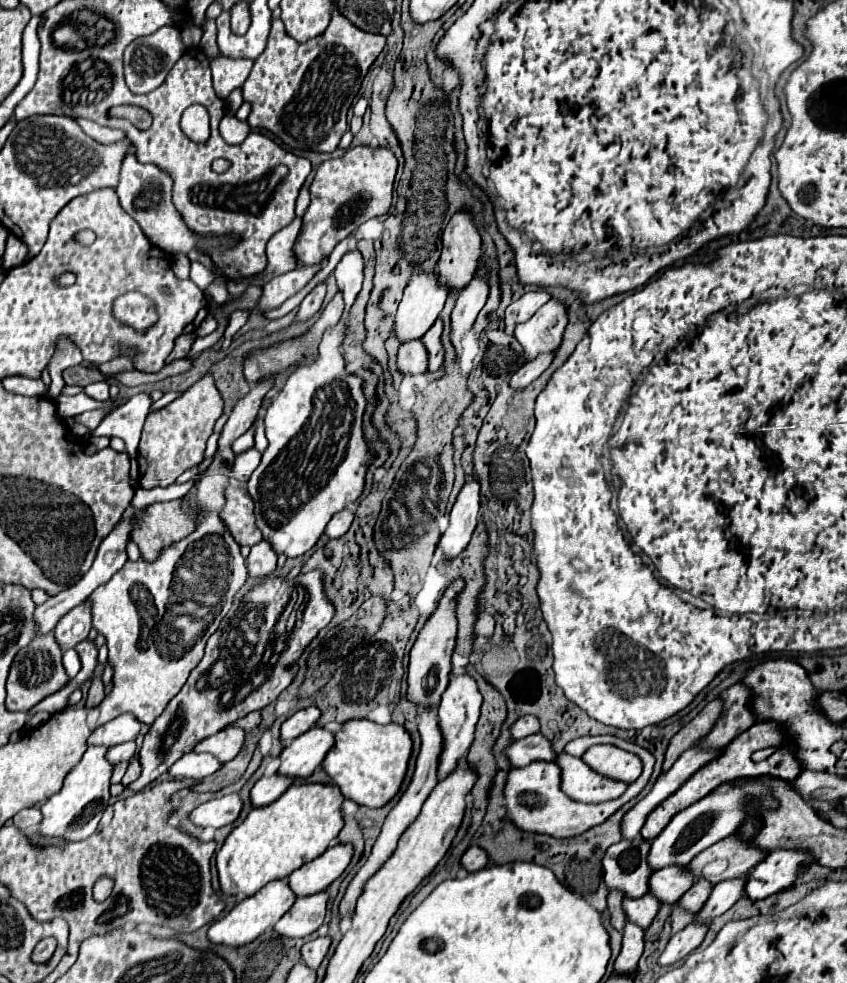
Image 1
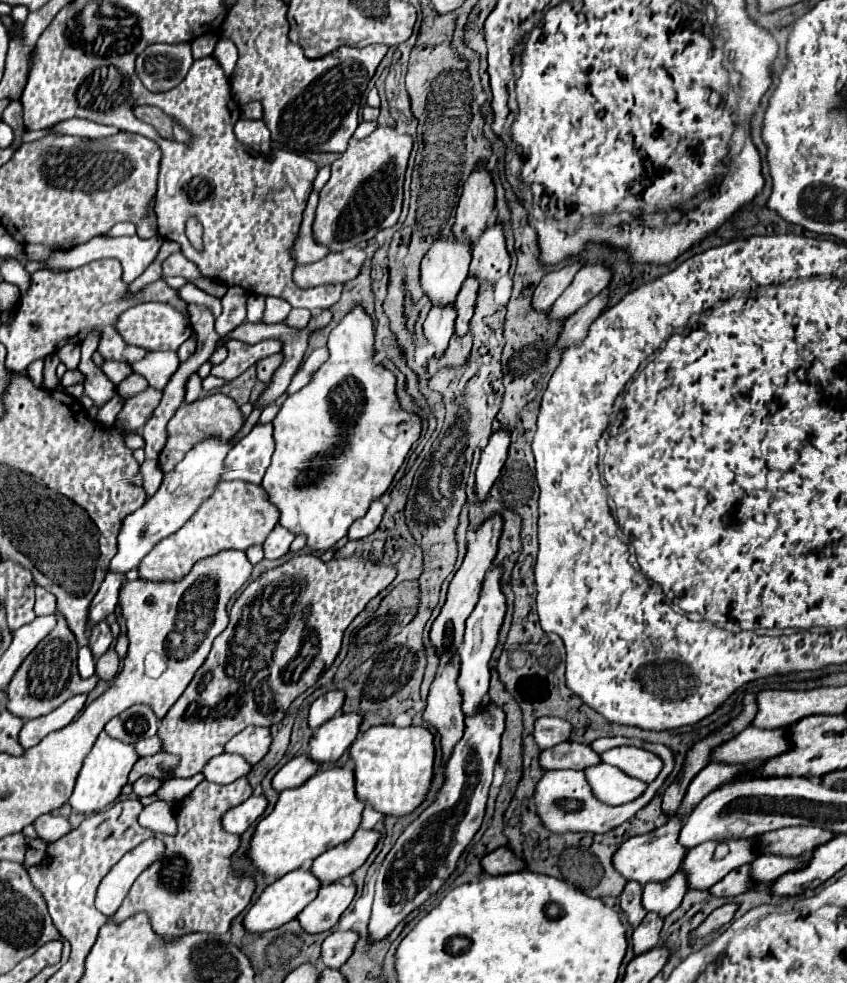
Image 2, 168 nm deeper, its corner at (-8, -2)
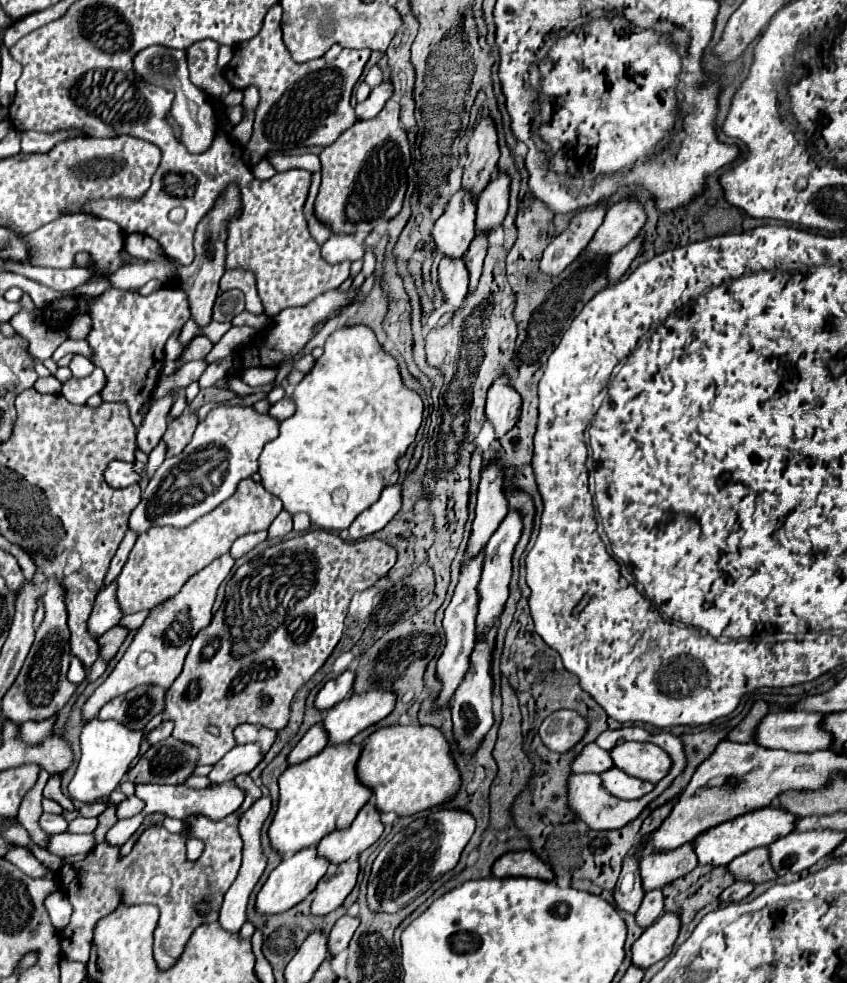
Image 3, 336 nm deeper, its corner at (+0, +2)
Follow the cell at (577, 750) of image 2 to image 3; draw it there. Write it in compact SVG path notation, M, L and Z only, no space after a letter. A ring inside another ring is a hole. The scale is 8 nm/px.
M588 744L572 764L572 772L594 772L594 774L600 774L600 772L606 772L608 768L614 768L612 758L598 744Z

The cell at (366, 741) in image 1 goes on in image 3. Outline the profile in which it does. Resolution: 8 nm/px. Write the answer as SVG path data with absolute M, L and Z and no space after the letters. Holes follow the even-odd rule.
M388 726L376 730L358 760L358 776L376 798L380 812L396 812L396 816L414 816L422 810L450 802L462 784L460 770L452 758L452 750L444 734L434 726Z

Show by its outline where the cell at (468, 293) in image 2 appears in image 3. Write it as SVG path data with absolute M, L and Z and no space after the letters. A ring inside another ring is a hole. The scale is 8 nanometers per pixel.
M476 234L466 252L466 266L470 270L470 290L474 290L474 284L478 284L486 250L488 250L488 234L484 234L484 236Z

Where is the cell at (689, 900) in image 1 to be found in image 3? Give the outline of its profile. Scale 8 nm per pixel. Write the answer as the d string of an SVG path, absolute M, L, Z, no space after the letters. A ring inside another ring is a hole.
M754 848L752 852L746 852L744 856L738 856L728 864L728 870L734 874L734 878L744 878L754 884L762 884L768 880L774 880L774 868L768 860L768 848Z

